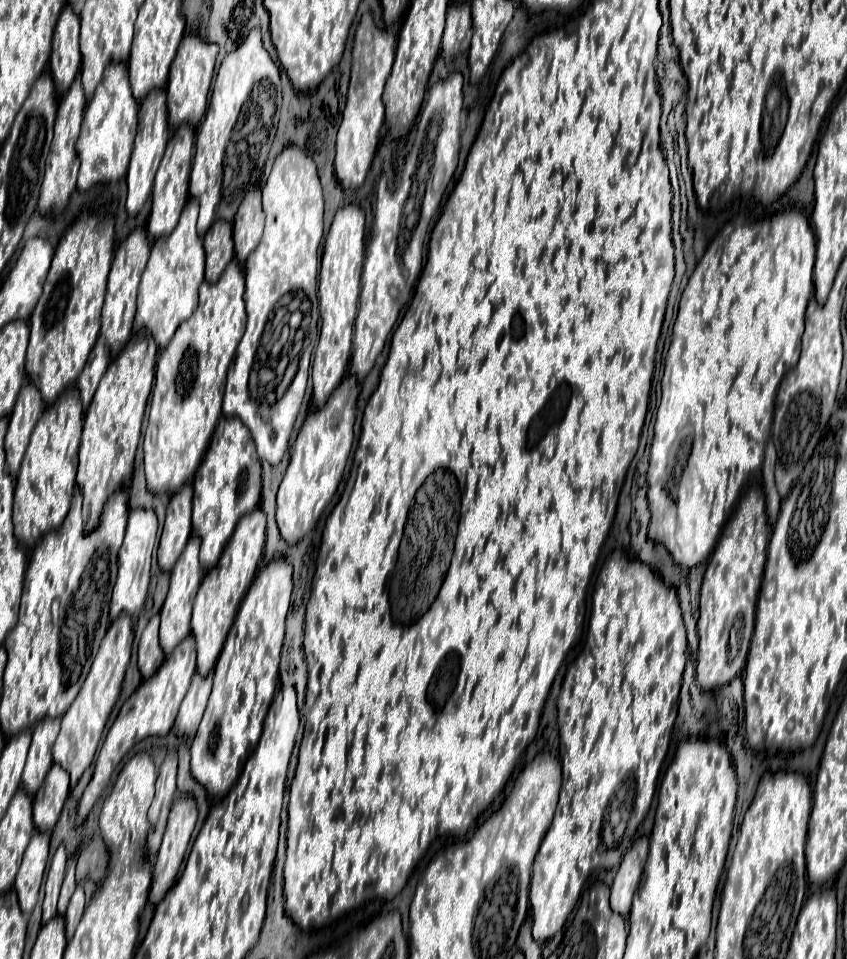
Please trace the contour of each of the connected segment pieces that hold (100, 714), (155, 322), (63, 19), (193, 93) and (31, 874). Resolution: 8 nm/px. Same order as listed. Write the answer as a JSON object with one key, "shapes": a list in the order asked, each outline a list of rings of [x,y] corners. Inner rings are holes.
{"shapes":[[[[120,615],[116,621],[112,621],[112,625],[106,631],[106,637],[102,639],[98,655],[94,657],[94,663],[90,667],[90,673],[88,673],[78,697],[74,699],[74,703],[62,717],[62,727],[60,727],[60,735],[56,739],[56,743],[54,743],[56,747],[52,749],[52,757],[58,765],[66,767],[66,771],[70,773],[72,787],[78,783],[80,775],[92,763],[92,757],[96,753],[96,747],[98,747],[102,731],[106,727],[106,721],[110,717],[110,711],[120,697],[124,675],[126,675],[126,669],[130,663],[132,639],[134,639],[132,617]]],[[[190,199],[180,215],[176,229],[168,237],[154,241],[148,265],[142,273],[134,329],[138,331],[142,327],[150,327],[160,349],[166,347],[178,325],[190,319],[198,307],[198,287],[204,281],[204,247],[200,235],[196,233],[196,217],[198,199]]],[[[66,5],[54,29],[52,55],[50,55],[50,71],[56,83],[58,95],[66,93],[66,87],[70,87],[70,83],[74,81],[80,69],[78,29],[80,29],[80,19],[72,11],[72,7]]],[[[184,35],[178,53],[174,57],[174,63],[170,67],[168,75],[168,121],[170,127],[176,129],[180,123],[190,123],[198,125],[200,119],[206,113],[208,107],[208,91],[210,91],[210,81],[214,75],[214,63],[216,63],[216,53],[218,45],[208,43],[194,37],[194,35]]],[[[34,829],[30,843],[26,847],[26,853],[22,857],[16,881],[14,881],[14,889],[18,893],[18,903],[26,917],[32,913],[32,909],[38,901],[38,891],[42,885],[44,867],[48,861],[48,841],[50,841],[48,833]]]]}

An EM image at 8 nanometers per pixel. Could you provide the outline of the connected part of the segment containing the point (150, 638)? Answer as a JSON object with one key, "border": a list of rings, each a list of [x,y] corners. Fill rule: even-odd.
{"border":[[[154,615],[150,617],[142,637],[140,637],[140,645],[138,645],[138,669],[142,673],[144,679],[148,679],[150,675],[154,675],[154,671],[162,665],[164,661],[164,653],[158,645],[158,623],[160,617]]]}

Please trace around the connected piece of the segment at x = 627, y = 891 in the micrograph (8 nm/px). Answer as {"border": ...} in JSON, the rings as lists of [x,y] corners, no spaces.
{"border":[[[640,837],[622,857],[618,873],[614,877],[612,893],[610,893],[610,909],[614,913],[624,917],[630,913],[632,897],[634,897],[634,891],[638,889],[646,857],[648,857],[648,839]]]}

